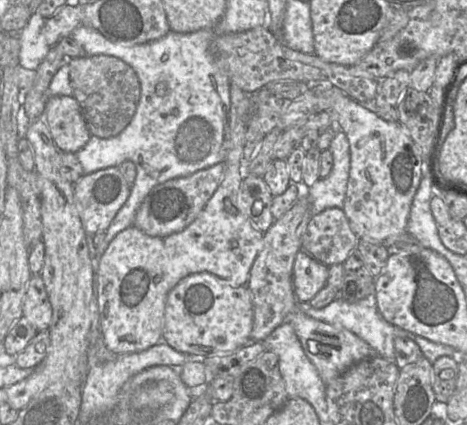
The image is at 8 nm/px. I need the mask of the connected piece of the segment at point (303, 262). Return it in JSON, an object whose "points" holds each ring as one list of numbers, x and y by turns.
{"points":[[300,250,293,266,293,289,299,302,309,302,327,283,329,266]]}

